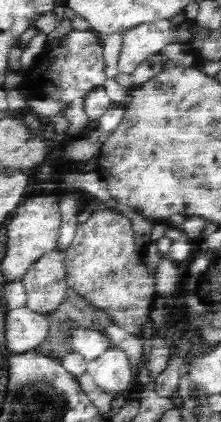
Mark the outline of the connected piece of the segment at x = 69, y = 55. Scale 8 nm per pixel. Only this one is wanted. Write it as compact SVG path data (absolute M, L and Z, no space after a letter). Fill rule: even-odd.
M71 29L67 35L63 35L53 49L42 51L35 58L31 69L27 71L30 80L22 81L23 88L41 99L51 99L55 103L63 103L63 109L59 115L63 119L69 119L64 134L79 135L85 125L89 123L85 112L85 99L95 87L103 87L107 81L105 74L105 59L103 58L103 43L97 33L89 30L77 31Z

